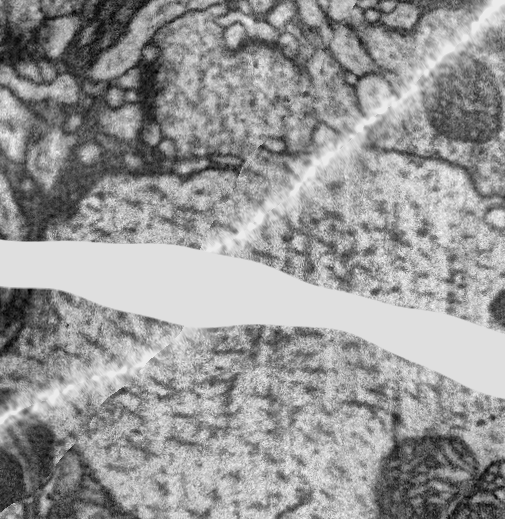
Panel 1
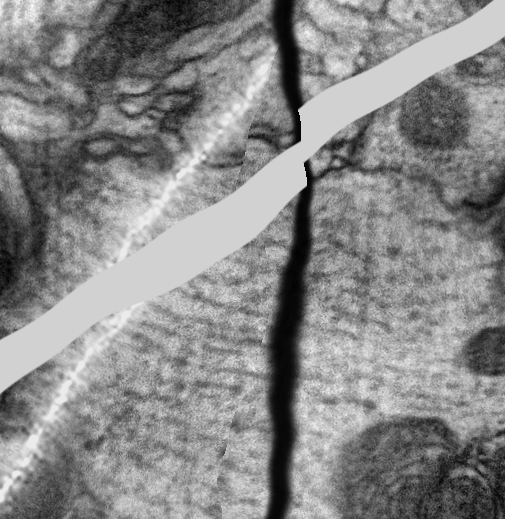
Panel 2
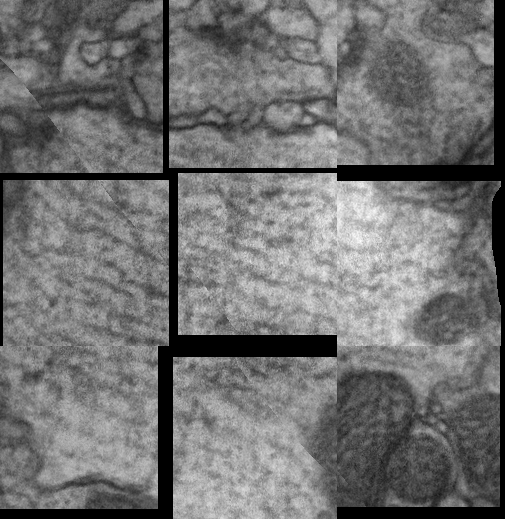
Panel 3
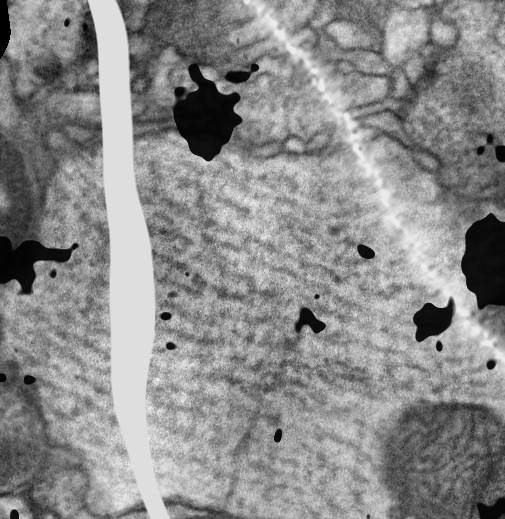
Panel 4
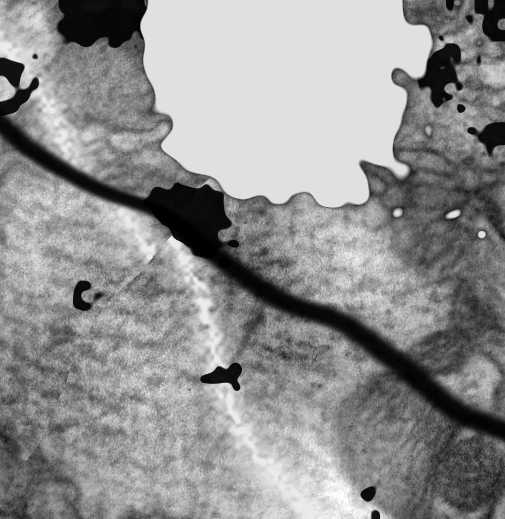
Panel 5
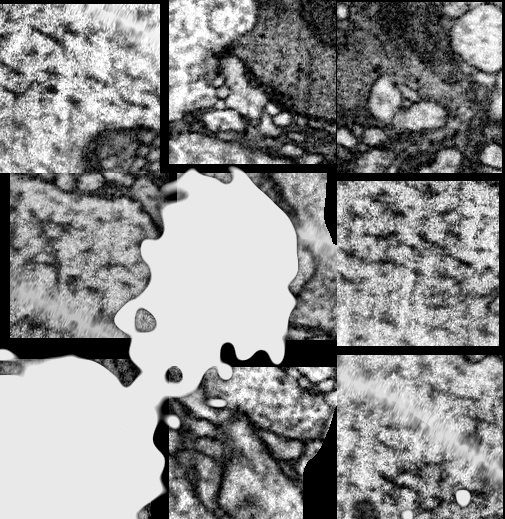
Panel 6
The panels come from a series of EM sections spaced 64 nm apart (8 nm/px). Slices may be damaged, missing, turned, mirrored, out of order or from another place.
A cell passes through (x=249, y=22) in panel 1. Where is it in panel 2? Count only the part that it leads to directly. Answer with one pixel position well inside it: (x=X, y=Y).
(x=248, y=48)

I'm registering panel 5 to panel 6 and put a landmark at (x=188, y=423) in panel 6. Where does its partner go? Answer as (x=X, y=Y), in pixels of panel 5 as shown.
(x=373, y=172)

